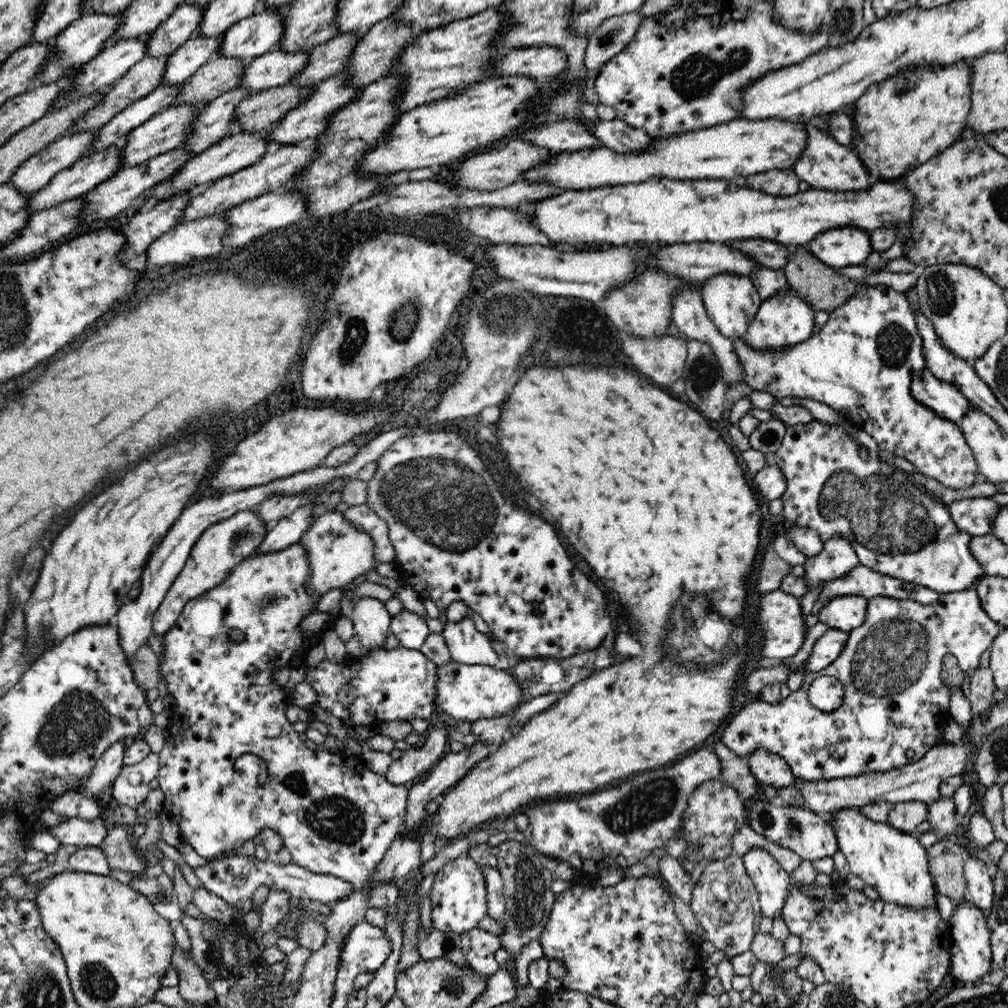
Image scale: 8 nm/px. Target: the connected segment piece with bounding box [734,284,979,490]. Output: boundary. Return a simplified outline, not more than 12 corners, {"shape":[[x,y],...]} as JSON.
{"shape":[[882,284],[784,349],[734,345],[752,390],[834,407],[952,490],[979,468],[914,399],[914,307]]}

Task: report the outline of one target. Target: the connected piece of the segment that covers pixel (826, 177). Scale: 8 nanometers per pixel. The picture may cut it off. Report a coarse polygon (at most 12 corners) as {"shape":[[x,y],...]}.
{"shape":[[806,126],[792,169],[812,188],[867,190],[878,181],[854,150]]}

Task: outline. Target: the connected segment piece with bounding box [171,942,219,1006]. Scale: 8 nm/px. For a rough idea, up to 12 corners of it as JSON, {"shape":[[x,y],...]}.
{"shape":[[174,942],[172,968],[186,1002],[219,1000],[194,960]]}

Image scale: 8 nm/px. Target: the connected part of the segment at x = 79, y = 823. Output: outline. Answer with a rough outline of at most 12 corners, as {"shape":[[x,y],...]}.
{"shape":[[69,818],[48,830],[61,844],[99,847],[106,824]]}

